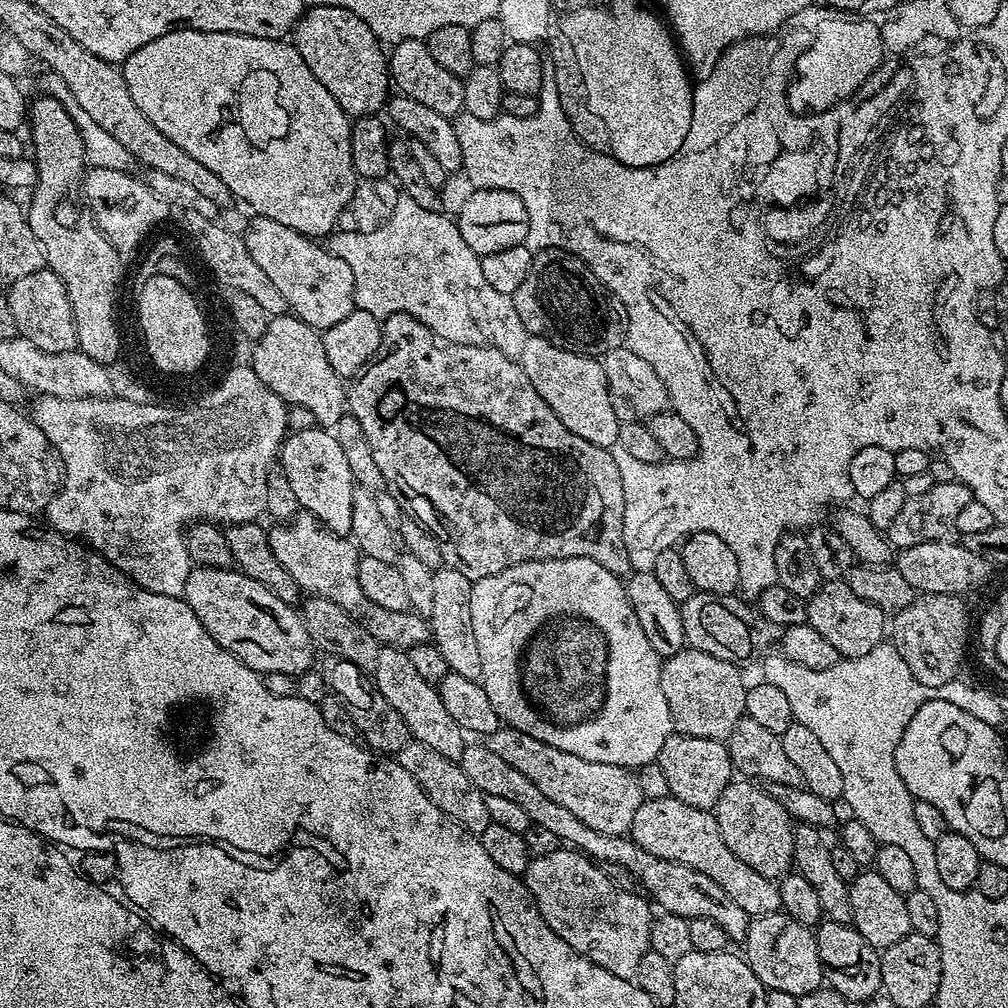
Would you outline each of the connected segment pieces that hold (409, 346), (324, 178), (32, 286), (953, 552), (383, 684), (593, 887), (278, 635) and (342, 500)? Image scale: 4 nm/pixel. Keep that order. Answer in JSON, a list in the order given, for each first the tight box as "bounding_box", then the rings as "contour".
[{"bounding_box":[346,312,634,582],"contour":[[[395,312],[394,314],[383,317],[380,326],[380,349],[376,352],[374,359],[369,363],[368,367],[351,381],[350,387],[346,392],[346,408],[350,415],[358,422],[358,426],[362,426],[362,434],[366,436],[366,442],[370,444],[370,454],[374,454],[374,463],[378,465],[378,470],[382,470],[382,478],[384,479],[384,488],[386,491],[397,500],[405,513],[415,517],[431,533],[440,549],[441,561],[447,567],[458,570],[458,574],[466,574],[468,580],[475,582],[482,578],[490,578],[510,566],[518,566],[519,564],[534,562],[535,560],[565,560],[566,558],[578,558],[579,556],[585,556],[602,566],[606,566],[606,570],[610,570],[615,576],[627,578],[632,575],[634,569],[624,549],[624,535],[622,534],[622,526],[624,525],[622,474],[618,474],[618,466],[614,462],[611,451],[602,446],[594,446],[594,442],[586,442],[586,438],[578,438],[578,434],[570,434],[570,430],[566,430],[566,426],[562,426],[558,414],[554,414],[554,410],[550,410],[546,398],[542,398],[542,394],[538,394],[538,390],[534,390],[534,382],[530,382],[530,378],[526,378],[526,370],[513,357],[502,354],[500,348],[455,344],[449,340],[443,341],[440,337],[434,335],[422,322],[418,322],[418,318],[414,318],[410,314]]]},{"bounding_box":[122,28,358,238],"contour":[[[179,28],[176,32],[170,34],[162,34],[162,38],[154,38],[154,42],[146,42],[146,46],[142,46],[138,50],[134,50],[134,54],[130,54],[130,58],[124,61],[122,65],[124,73],[124,81],[130,90],[130,98],[134,98],[134,102],[138,102],[138,110],[142,112],[166,136],[174,142],[175,146],[180,146],[186,154],[194,158],[194,162],[202,162],[207,169],[218,174],[218,178],[222,178],[226,182],[226,186],[232,191],[233,197],[237,201],[245,200],[253,209],[255,215],[265,216],[266,218],[274,218],[274,222],[282,222],[282,226],[286,226],[290,230],[300,232],[309,238],[324,238],[329,235],[328,231],[333,231],[338,222],[338,214],[342,214],[351,205],[352,195],[358,183],[358,177],[352,159],[350,158],[350,134],[352,133],[352,120],[342,110],[342,106],[338,106],[338,102],[334,102],[334,98],[330,94],[330,90],[326,90],[326,86],[322,86],[322,82],[318,82],[318,78],[314,78],[314,74],[310,74],[310,66],[306,66],[306,62],[302,62],[302,54],[298,54],[296,45],[284,40],[271,40],[270,38],[254,38],[246,34],[234,34],[233,32],[199,32],[198,30],[190,30],[189,28]]]},{"bounding_box":[7,266,77,354],"contour":[[[45,266],[34,274],[26,274],[26,278],[18,278],[18,282],[7,289],[7,293],[10,310],[14,310],[14,322],[18,322],[19,335],[34,342],[38,350],[62,354],[77,347],[74,310],[70,306],[62,278],[58,278],[51,268]]]},{"bounding_box":[894,538,993,597],"contour":[[[952,538],[922,542],[922,546],[901,548],[895,553],[894,566],[914,586],[917,593],[948,594],[963,597],[966,592],[980,588],[988,580],[993,565],[989,557],[970,550],[963,542],[952,541]]]},{"bounding_box":[374,647,466,761],"contour":[[[381,647],[374,683],[382,698],[386,698],[386,702],[390,702],[390,706],[394,706],[394,710],[402,716],[402,722],[406,722],[408,727],[408,735],[415,743],[430,746],[430,750],[438,750],[442,758],[459,761],[466,747],[466,733],[446,711],[439,687],[433,681],[422,678],[422,674],[418,674],[405,649]]]},{"bounding_box":[522,846,654,978],"contour":[[[567,846],[545,856],[532,856],[522,879],[546,926],[566,946],[602,966],[602,970],[618,974],[618,978],[635,977],[638,961],[650,950],[650,926],[654,919],[645,897],[619,889],[597,861]]]},{"bounding_box":[182,567,314,677],"contour":[[[193,567],[186,578],[186,590],[182,597],[198,614],[198,622],[234,658],[241,660],[258,673],[286,674],[298,677],[313,667],[314,649],[310,634],[306,634],[304,619],[293,605],[274,598],[262,582],[254,582],[235,567]]]},{"bounding_box":[278,426,354,536],"contour":[[[320,426],[293,431],[280,446],[278,464],[290,482],[290,490],[294,490],[297,505],[303,511],[309,512],[339,536],[351,533],[354,481],[346,454],[342,454],[342,446],[338,446],[331,431]]]}]

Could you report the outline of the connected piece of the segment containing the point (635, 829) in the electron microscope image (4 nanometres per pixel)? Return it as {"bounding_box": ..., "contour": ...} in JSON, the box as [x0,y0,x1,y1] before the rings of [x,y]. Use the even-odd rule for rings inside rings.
{"bounding_box":[630,796,781,918],"contour":[[[673,796],[645,800],[638,806],[638,814],[634,814],[630,838],[659,860],[690,866],[698,870],[698,874],[706,874],[706,878],[718,882],[750,918],[781,911],[779,887],[758,874],[758,870],[746,866],[746,862],[722,842],[722,830],[718,830],[718,822],[709,809],[686,806],[686,802],[678,802]]]}

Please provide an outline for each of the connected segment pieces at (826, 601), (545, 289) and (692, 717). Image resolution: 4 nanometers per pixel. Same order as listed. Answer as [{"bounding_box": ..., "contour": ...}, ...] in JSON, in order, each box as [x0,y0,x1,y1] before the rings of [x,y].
[{"bounding_box":[806,579,886,658],"contour":[[[843,579],[824,580],[820,589],[813,596],[807,597],[806,603],[807,624],[818,630],[818,634],[822,634],[822,638],[826,638],[826,642],[830,642],[834,650],[838,650],[841,658],[862,658],[862,654],[870,654],[870,650],[885,643],[886,613],[878,606],[858,598],[858,594],[854,594],[854,590],[850,590],[850,586]]]},{"bounding_box":[511,248,628,357],"contour":[[[547,248],[532,257],[530,274],[511,296],[522,326],[533,336],[544,336],[567,352],[603,357],[605,352],[625,347],[628,319],[622,302],[616,299],[587,265],[576,256]]]},{"bounding_box":[661,646,748,741],"contour":[[[687,646],[661,663],[662,694],[666,694],[666,706],[670,706],[672,726],[679,735],[727,741],[734,726],[738,726],[738,722],[746,716],[744,707],[748,688],[746,683],[744,684],[743,674],[736,668],[739,667],[733,661],[714,658],[714,654],[702,654],[702,650],[694,650]]]}]

